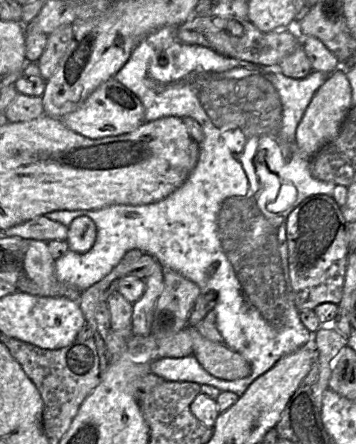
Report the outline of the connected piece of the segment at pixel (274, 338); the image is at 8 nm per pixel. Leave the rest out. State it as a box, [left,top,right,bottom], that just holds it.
[44,25,336,397]

